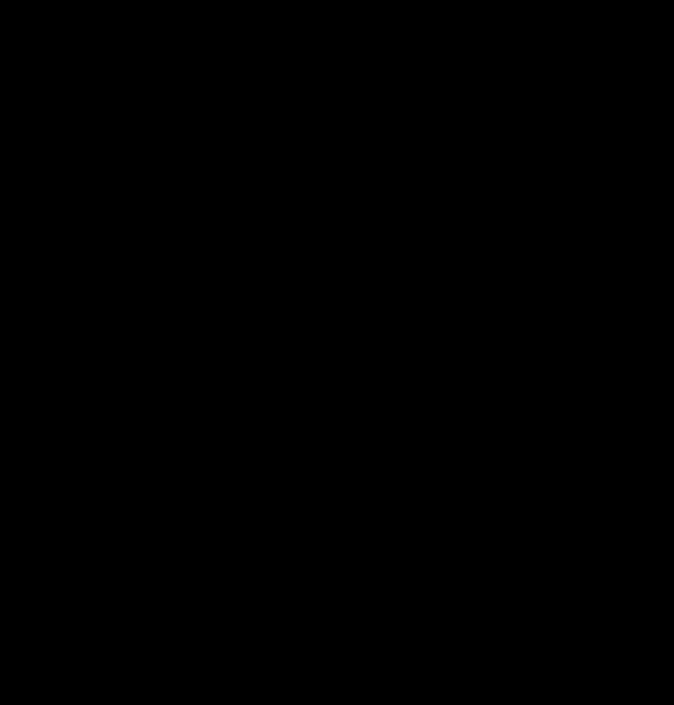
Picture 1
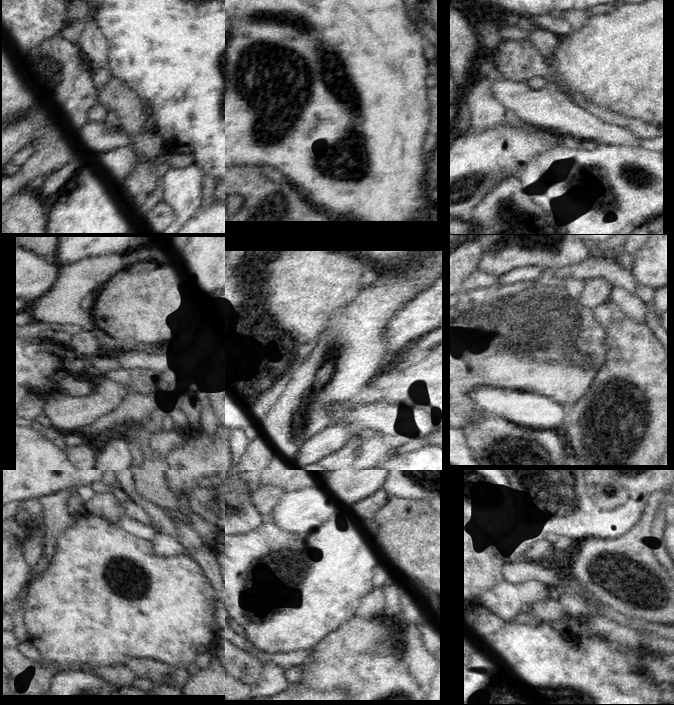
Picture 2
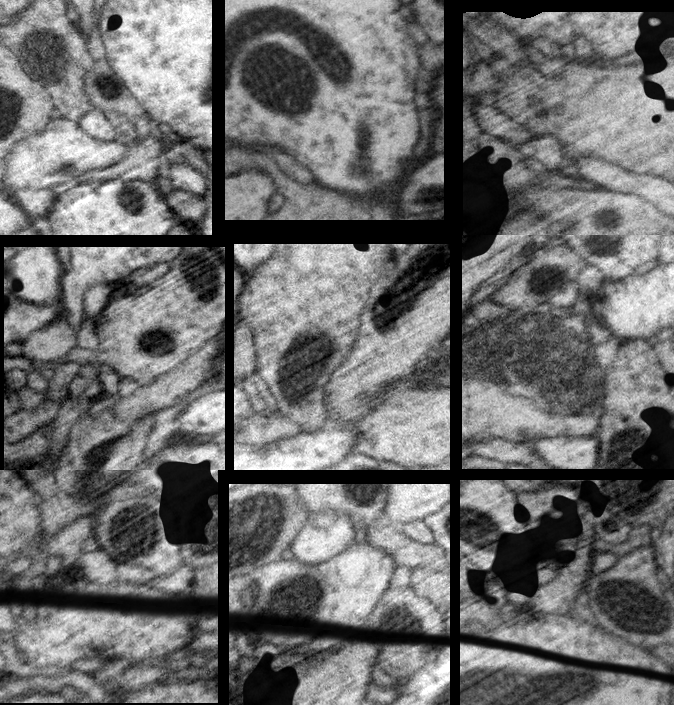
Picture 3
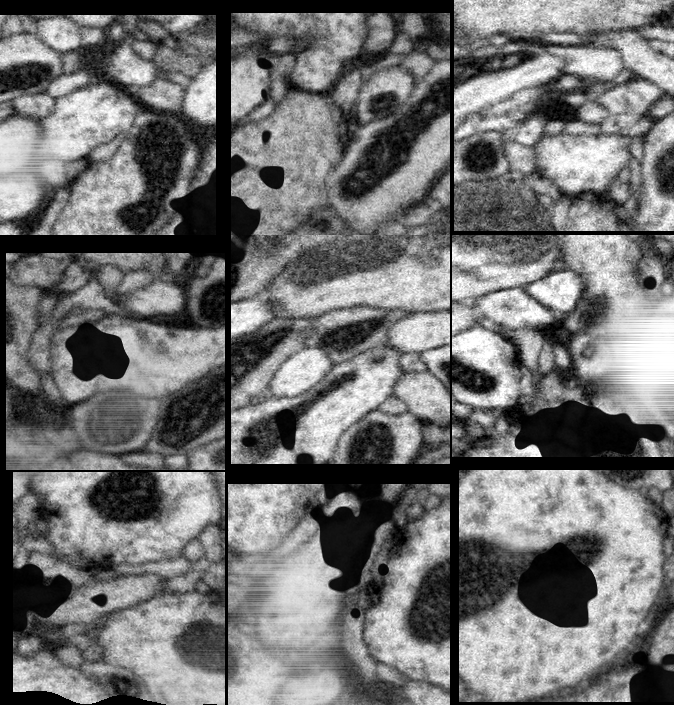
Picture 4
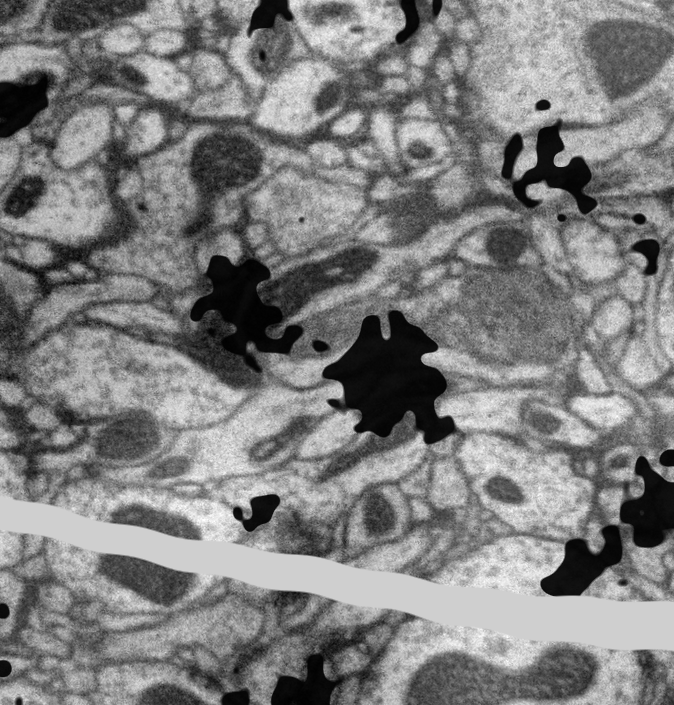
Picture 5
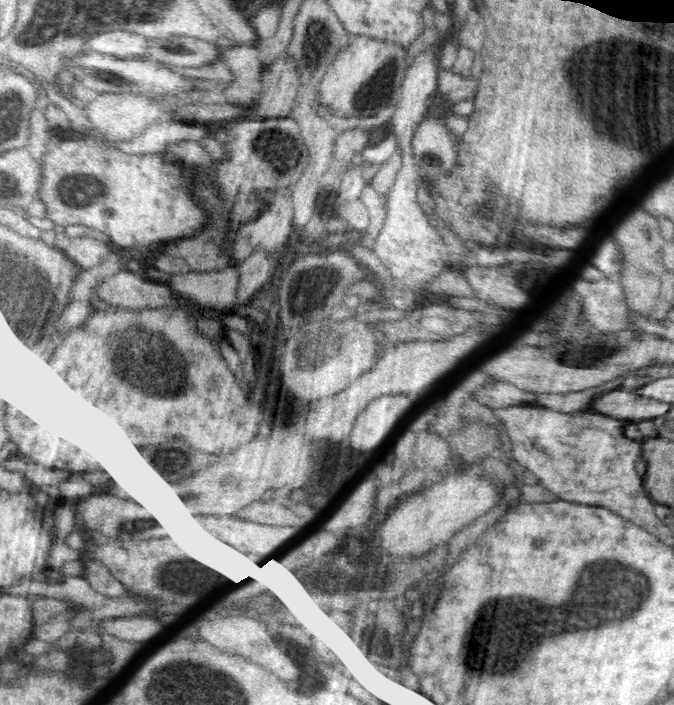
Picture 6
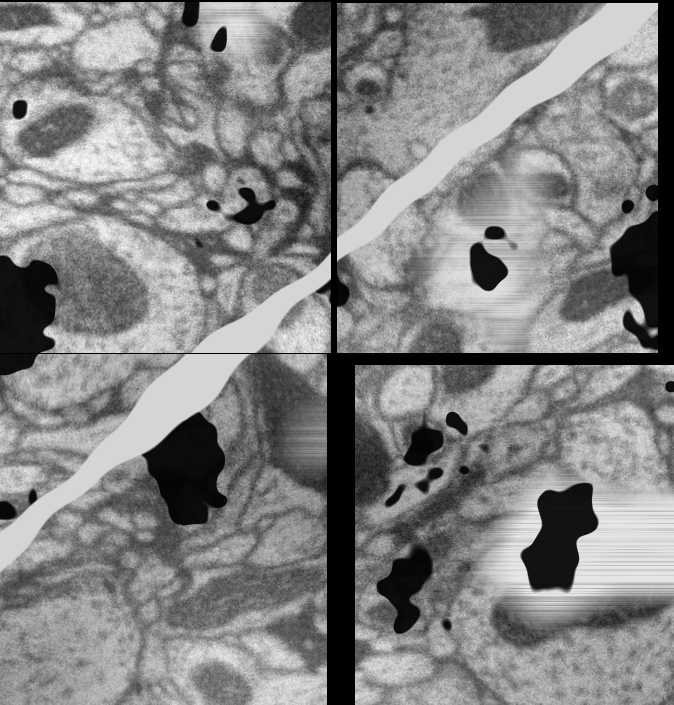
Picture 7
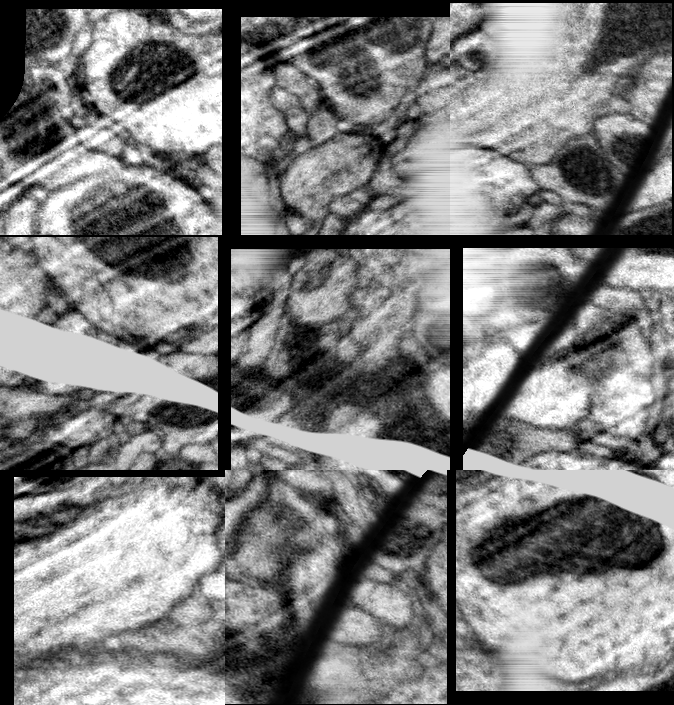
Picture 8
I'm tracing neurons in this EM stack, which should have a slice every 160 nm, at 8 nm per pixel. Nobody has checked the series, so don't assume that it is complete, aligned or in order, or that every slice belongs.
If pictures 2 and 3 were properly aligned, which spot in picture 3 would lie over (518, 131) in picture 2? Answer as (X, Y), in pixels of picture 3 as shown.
(533, 181)

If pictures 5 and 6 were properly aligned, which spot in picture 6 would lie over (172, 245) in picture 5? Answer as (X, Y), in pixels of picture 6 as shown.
(213, 249)

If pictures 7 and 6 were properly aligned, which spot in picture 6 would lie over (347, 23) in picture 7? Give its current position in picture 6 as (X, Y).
(419, 74)

